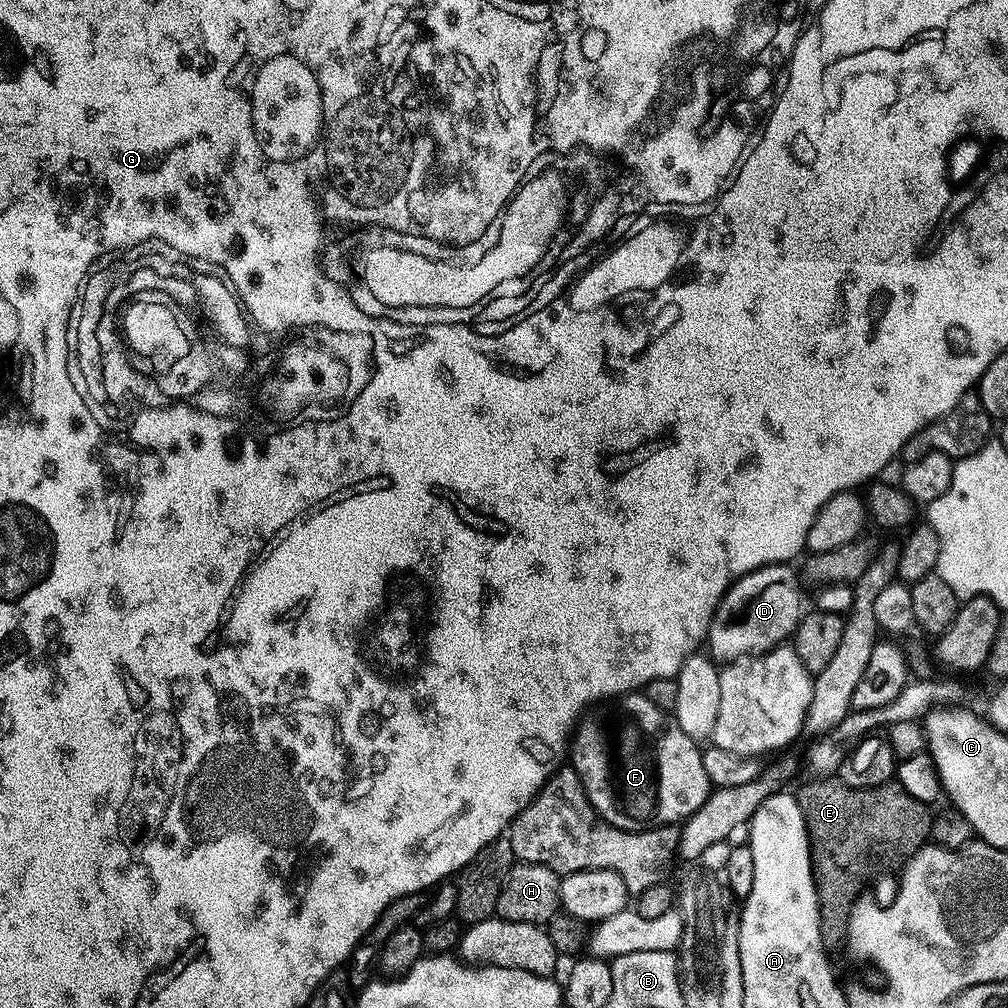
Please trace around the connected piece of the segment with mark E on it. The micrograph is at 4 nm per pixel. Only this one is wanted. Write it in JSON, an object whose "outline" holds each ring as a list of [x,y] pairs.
{"outline":[[[812,778],[809,784],[802,785],[798,790],[795,789],[794,795],[798,806],[802,810],[802,818],[808,831],[808,849],[812,852],[812,877],[816,883],[816,897],[820,903],[820,933],[822,934],[825,945],[843,945],[848,931],[850,909],[854,904],[852,896],[858,895],[879,872],[884,872],[887,868],[894,867],[895,864],[896,867],[903,865],[908,857],[914,855],[918,849],[923,848],[925,844],[929,843],[932,834],[933,813],[930,811],[929,805],[918,802],[918,798],[910,798],[910,794],[906,794],[906,790],[902,790],[900,785],[895,782],[870,786],[869,788],[855,788],[854,786],[846,786],[839,778]]]}

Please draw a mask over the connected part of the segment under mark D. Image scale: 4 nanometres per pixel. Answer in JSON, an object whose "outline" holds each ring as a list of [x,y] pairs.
{"outline":[[[788,562],[767,564],[765,568],[748,572],[742,579],[735,580],[728,593],[720,600],[708,627],[706,648],[709,648],[707,651],[713,661],[727,662],[743,656],[760,656],[763,652],[770,651],[771,648],[781,647],[795,633],[802,615],[802,607],[800,608],[800,584],[802,585],[802,580],[797,569],[795,572],[792,567],[793,565]]]}

